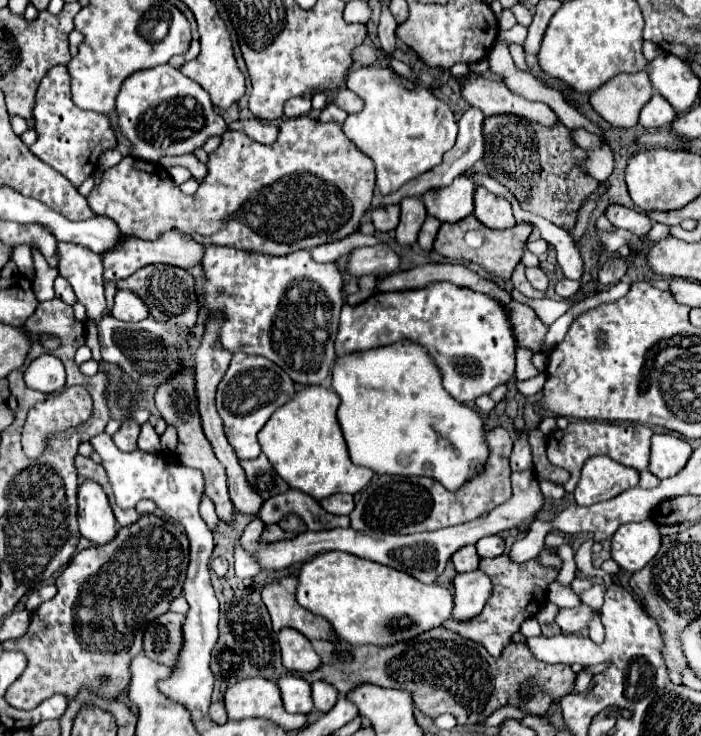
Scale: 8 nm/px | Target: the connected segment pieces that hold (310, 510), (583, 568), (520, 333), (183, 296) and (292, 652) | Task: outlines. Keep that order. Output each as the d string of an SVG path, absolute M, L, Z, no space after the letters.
M289 490L285 494L269 498L263 508L259 510L259 518L265 524L277 524L279 520L297 514L309 530L325 530L331 528L331 524L341 524L337 528L349 528L349 518L347 516L331 516L329 512L323 512L321 504L313 500L311 496L299 492L299 490Z
M589 539L582 543L578 550L575 552L575 562L577 565L577 569L581 571L588 578L601 577L604 579L609 578L611 580L611 576L605 573L600 568L595 568L592 564L592 546L594 544L593 539Z
M515 300L507 304L507 310L511 316L517 346L531 348L533 352L543 350L543 338L545 338L549 326L539 320L535 310L529 308L527 304L521 304Z
M151 264L143 266L135 274L123 278L117 282L117 290L131 290L135 292L149 308L149 316L169 322L169 324L185 324L187 328L193 328L199 314L199 296L195 290L195 278L177 266L167 264Z
M283 628L277 636L281 646L283 666L289 672L313 672L321 666L319 656L315 654L311 642L297 632L295 628Z

